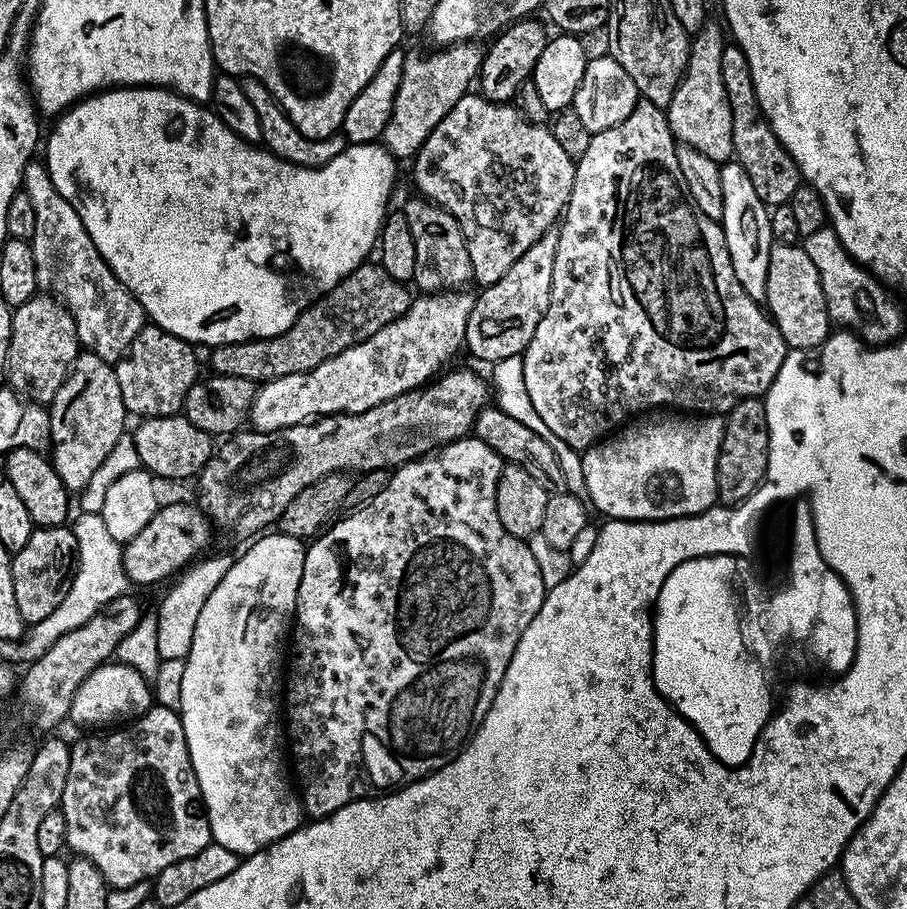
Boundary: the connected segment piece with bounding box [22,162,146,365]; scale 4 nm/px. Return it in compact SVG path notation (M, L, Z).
M33 162L25 166L22 190L34 206L34 234L30 243L34 254L37 289L44 294L55 293L74 318L81 345L87 351L98 354L98 358L102 358L107 364L115 365L116 361L124 357L136 335L145 328L144 307L137 302L131 290L112 273L110 266L94 246L90 234L86 234L86 226L82 226L82 218L78 218L74 206L70 206L70 202L66 202L66 198L62 198L62 194L54 190L54 182L48 177L48 169L43 163Z

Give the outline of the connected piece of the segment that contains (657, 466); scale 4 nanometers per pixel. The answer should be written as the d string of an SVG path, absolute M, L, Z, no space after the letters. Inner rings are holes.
M644 414L635 422L625 423L619 431L601 440L599 444L583 449L579 475L584 476L584 488L588 491L589 497L587 496L587 499L590 501L591 507L595 511L597 508L604 515L604 518L635 520L637 522L676 520L679 516L697 516L698 513L713 507L717 503L716 487L718 486L718 478L716 477L716 471L718 470L718 450L722 446L724 422L725 417L720 414Z

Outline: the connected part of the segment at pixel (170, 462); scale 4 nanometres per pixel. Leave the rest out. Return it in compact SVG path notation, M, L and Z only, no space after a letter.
M183 414L174 416L149 416L141 419L136 432L131 433L138 450L141 465L153 477L164 480L188 480L199 476L214 451L214 438L206 430L198 430Z

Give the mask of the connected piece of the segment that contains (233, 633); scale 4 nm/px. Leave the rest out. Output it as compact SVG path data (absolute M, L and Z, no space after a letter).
M279 530L273 532L273 536L264 534L253 539L253 544L235 557L222 582L214 586L210 598L206 598L206 606L202 606L202 614L198 614L198 626L194 626L192 645L182 664L184 673L180 676L178 711L213 841L226 846L226 850L234 850L241 858L278 843L302 824L302 805L286 767L281 700L285 641L294 624L306 544Z

